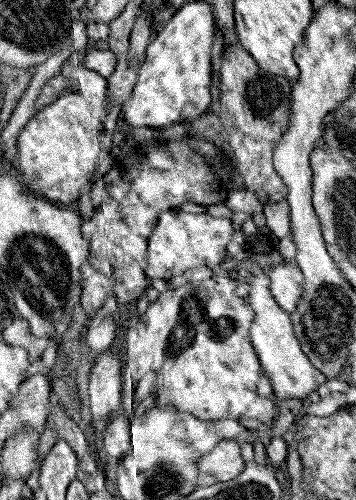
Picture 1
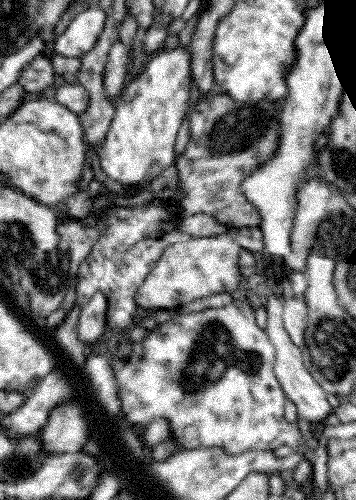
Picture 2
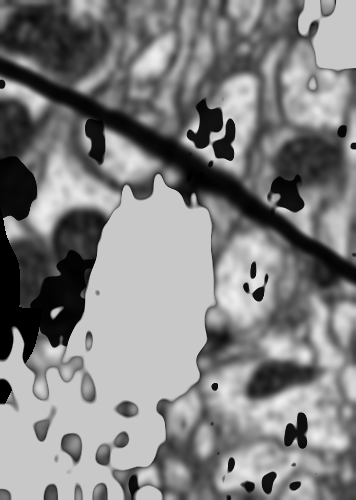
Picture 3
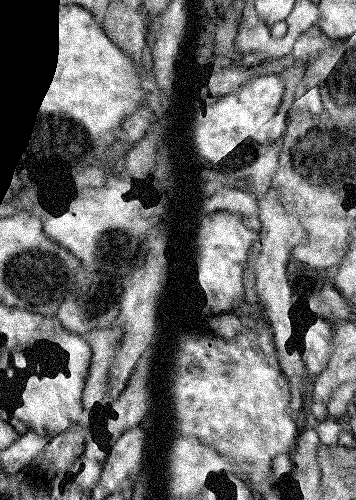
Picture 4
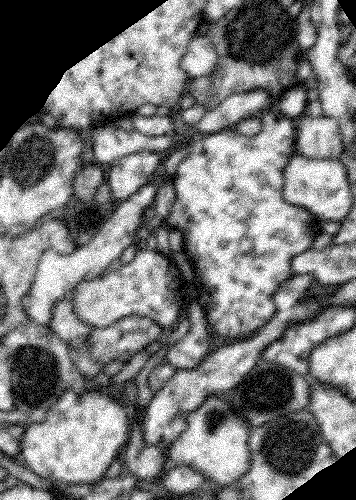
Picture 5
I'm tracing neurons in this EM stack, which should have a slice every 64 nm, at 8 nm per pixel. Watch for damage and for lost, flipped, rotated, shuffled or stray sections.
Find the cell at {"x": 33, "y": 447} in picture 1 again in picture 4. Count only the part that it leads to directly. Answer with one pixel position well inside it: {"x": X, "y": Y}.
{"x": 61, "y": 451}

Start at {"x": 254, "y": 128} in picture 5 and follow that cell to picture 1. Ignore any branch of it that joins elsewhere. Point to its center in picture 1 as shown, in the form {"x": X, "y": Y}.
{"x": 277, "y": 453}

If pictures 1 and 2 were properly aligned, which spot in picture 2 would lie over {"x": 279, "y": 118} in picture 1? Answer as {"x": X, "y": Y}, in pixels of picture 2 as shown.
{"x": 256, "y": 144}

